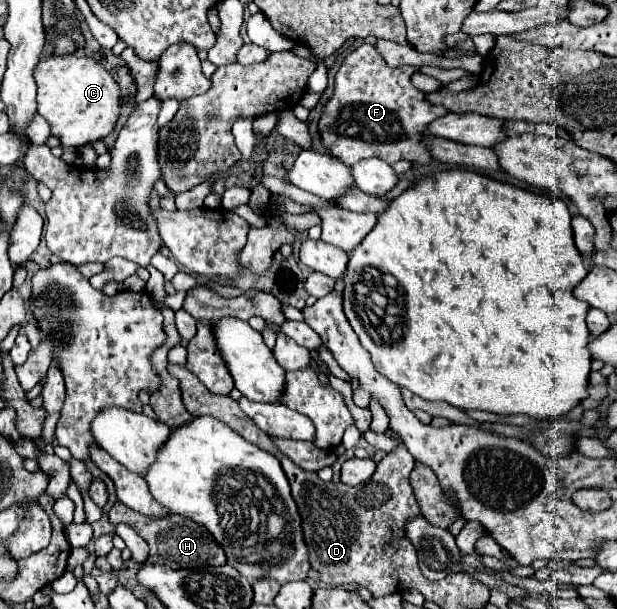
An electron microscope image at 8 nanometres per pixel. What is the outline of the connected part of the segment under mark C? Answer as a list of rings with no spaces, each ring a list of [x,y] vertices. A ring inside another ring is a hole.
[[[49,56],[35,68],[37,82],[37,112],[49,122],[53,136],[67,148],[107,138],[121,114],[121,88],[99,62],[89,56]]]

